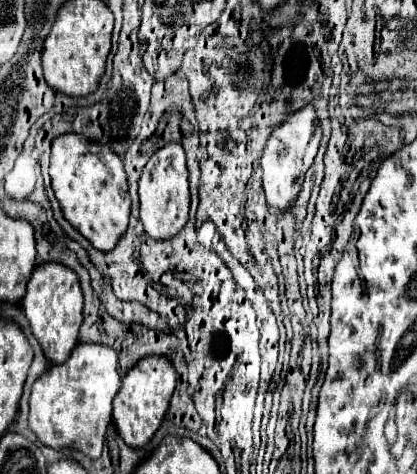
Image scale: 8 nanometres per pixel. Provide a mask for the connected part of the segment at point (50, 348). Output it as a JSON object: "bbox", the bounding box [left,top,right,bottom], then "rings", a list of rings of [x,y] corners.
{"bbox":[21,263,83,363],"rings":[[[57,263],[37,265],[29,277],[27,293],[21,299],[21,307],[29,319],[31,331],[41,343],[45,357],[51,363],[61,363],[69,357],[73,345],[79,339],[79,327],[83,321],[83,293],[79,287],[79,277],[73,269]]]}

